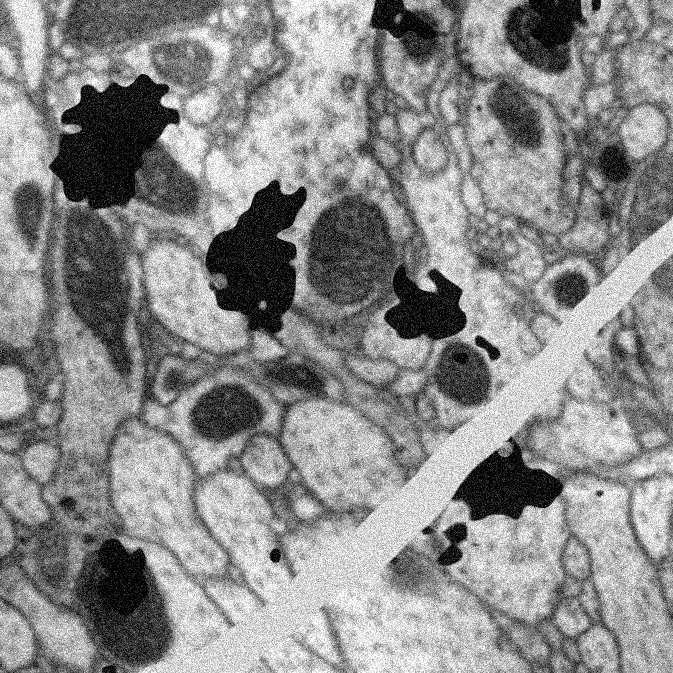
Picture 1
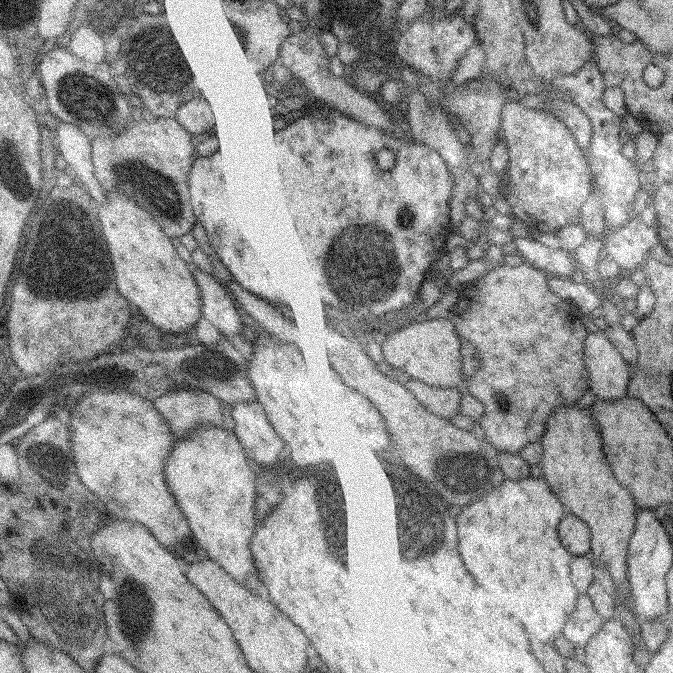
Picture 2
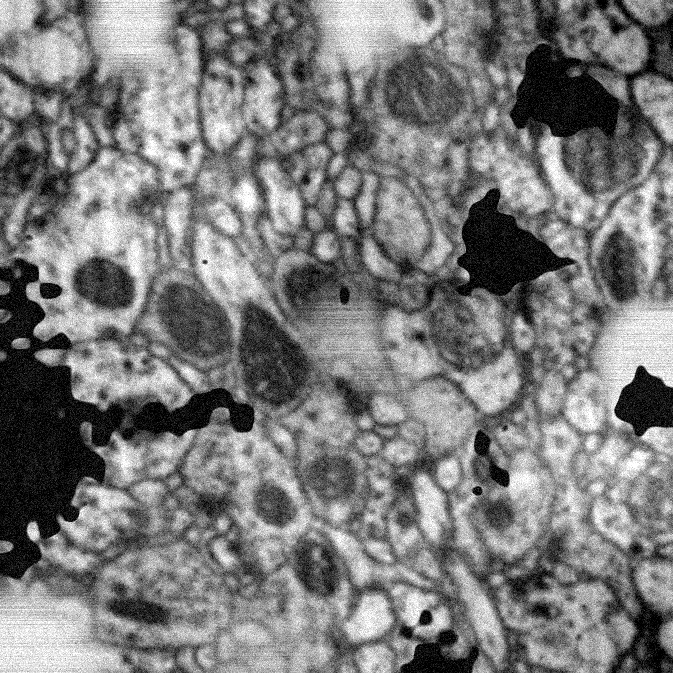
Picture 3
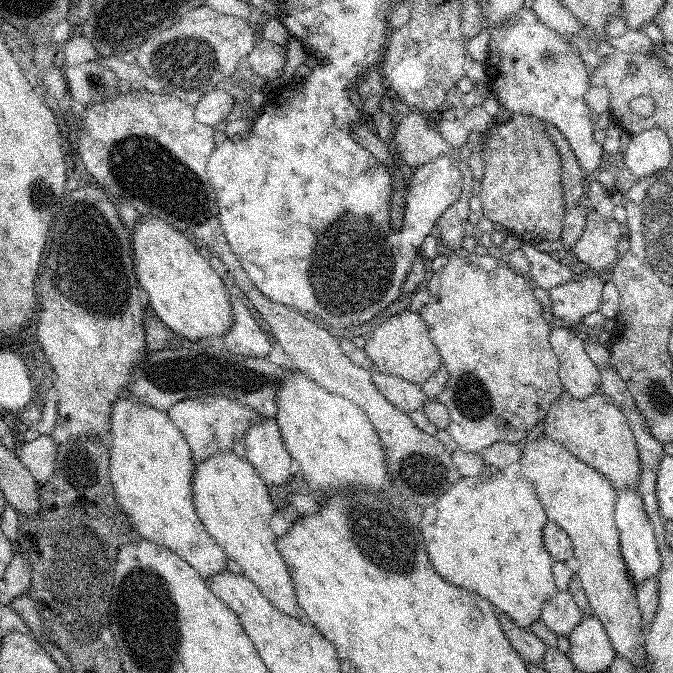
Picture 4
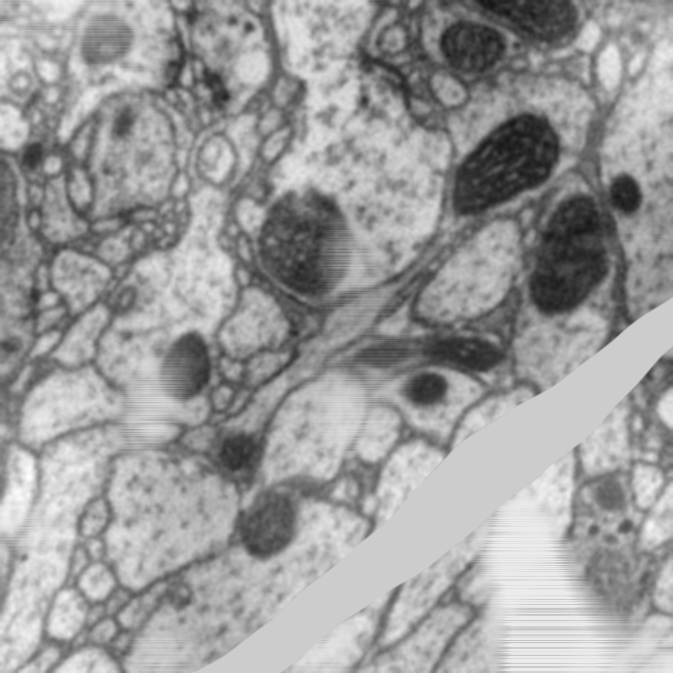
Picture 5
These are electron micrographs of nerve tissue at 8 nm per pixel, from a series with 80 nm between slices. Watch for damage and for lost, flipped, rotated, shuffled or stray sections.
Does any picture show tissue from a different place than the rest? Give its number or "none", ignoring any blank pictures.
3

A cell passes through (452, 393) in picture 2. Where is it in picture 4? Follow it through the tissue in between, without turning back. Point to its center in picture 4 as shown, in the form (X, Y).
(410, 397)

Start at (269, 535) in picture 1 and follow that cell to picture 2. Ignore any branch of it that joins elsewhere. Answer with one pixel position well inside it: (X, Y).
(209, 469)

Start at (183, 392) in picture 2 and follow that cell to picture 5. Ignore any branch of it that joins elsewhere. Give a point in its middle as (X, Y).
(431, 397)

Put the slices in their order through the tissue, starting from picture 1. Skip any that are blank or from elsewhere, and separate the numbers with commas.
1, 5, 4, 2

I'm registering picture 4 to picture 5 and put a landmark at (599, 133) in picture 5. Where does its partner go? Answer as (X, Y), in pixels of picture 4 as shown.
(64, 145)

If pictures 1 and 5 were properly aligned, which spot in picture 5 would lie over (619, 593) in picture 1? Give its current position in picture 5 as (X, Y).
(50, 550)

